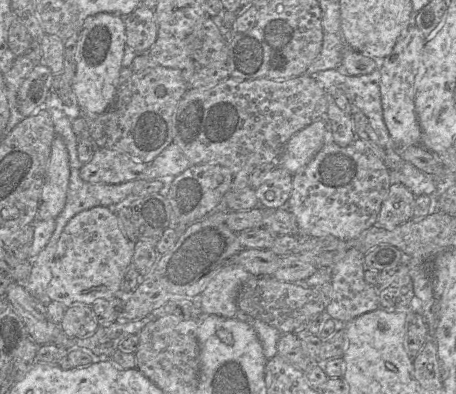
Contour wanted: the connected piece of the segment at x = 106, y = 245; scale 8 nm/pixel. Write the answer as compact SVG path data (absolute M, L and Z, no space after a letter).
M96 206L79 212L67 222L57 242L45 301L57 301L68 308L126 295L120 286L133 262L134 244L124 235L114 210Z

